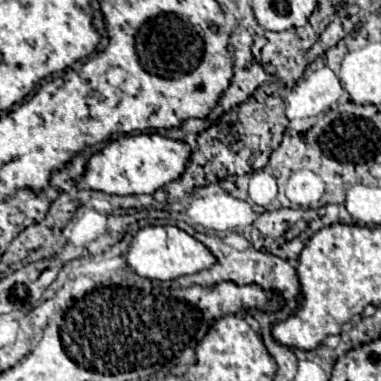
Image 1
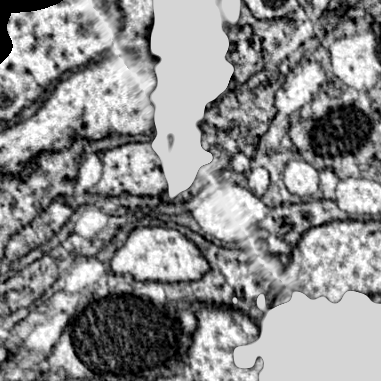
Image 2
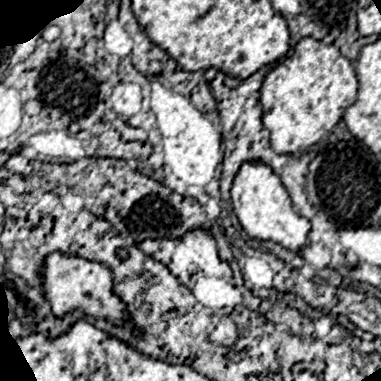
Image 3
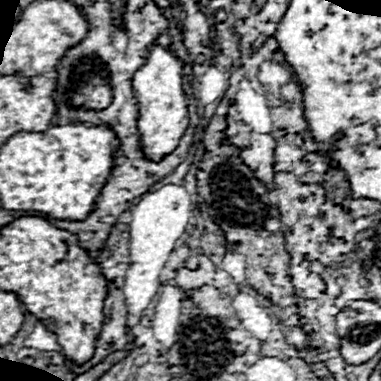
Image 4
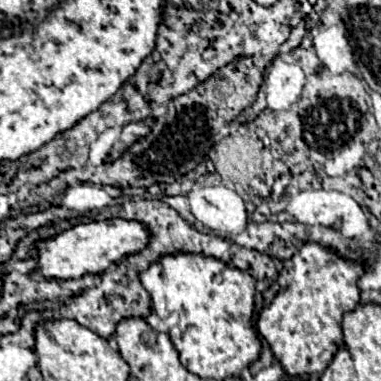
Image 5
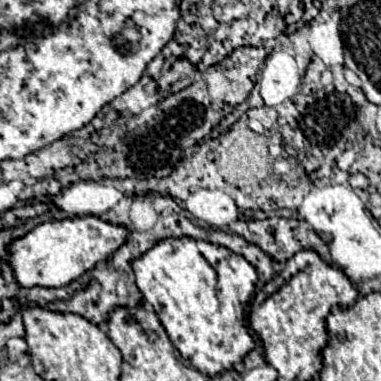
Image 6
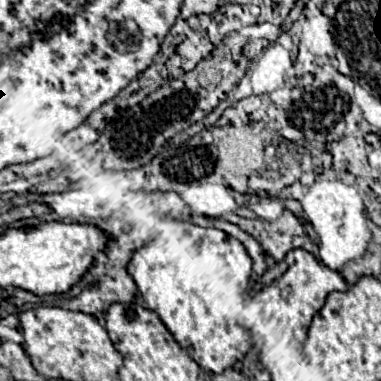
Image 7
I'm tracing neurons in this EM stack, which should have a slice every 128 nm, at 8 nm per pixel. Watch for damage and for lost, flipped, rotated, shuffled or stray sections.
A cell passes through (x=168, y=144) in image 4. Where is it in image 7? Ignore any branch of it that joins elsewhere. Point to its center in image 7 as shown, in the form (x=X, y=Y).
(x=47, y=260)

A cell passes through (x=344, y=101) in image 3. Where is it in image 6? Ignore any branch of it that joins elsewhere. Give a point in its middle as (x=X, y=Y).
(x=200, y=291)

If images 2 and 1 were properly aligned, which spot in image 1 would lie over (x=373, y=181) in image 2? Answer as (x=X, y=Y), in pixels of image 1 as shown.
(x=377, y=186)

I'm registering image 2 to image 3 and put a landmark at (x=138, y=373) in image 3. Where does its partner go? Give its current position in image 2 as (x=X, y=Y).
(x=61, y=61)

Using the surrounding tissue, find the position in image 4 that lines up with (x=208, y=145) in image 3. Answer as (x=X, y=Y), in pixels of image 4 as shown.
(x=145, y=209)

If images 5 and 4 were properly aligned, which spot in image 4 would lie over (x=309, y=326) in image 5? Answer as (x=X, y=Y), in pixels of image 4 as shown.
(x=25, y=262)

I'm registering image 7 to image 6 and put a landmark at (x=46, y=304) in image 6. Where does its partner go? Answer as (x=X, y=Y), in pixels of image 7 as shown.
(x=51, y=309)

